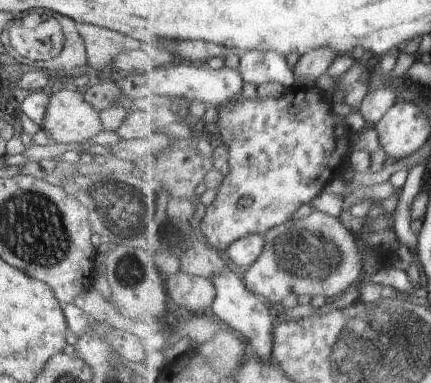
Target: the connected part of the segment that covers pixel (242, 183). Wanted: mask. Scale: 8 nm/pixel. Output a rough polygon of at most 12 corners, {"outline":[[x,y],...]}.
{"outline":[[321,89],[217,108],[229,171],[200,224],[227,250],[292,220],[356,134]]}

